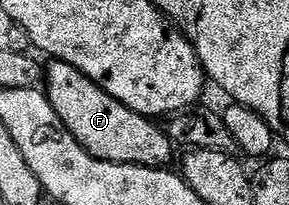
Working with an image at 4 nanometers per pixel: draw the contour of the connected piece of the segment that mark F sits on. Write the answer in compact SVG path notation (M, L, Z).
M49 60L42 85L48 94L48 102L54 107L58 119L78 139L87 153L110 163L123 165L144 165L148 169L171 166L174 142L153 118L144 117L118 99L114 99L105 89L100 89L82 71L70 67L70 63Z

